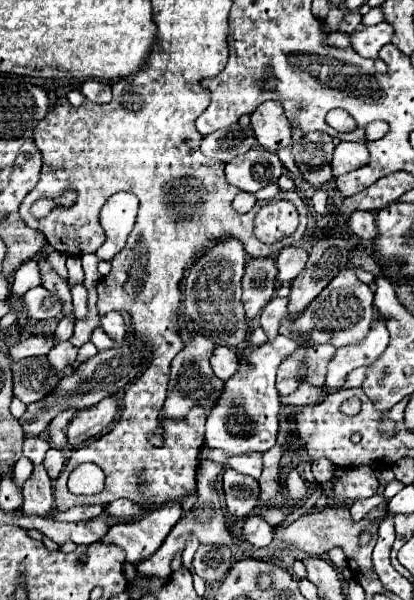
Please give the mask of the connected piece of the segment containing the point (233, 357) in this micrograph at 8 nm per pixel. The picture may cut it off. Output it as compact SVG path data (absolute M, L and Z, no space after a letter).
M218 346L210 358L210 366L214 370L214 374L220 378L220 380L228 380L236 368L238 368L238 354L234 354L230 348L226 346Z

